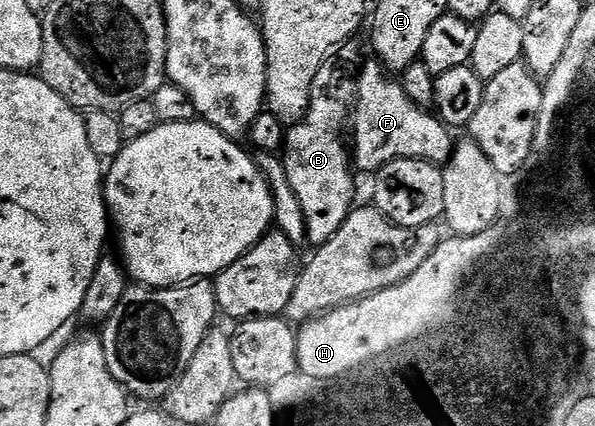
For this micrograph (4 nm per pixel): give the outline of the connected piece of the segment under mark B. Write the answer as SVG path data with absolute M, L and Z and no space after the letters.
M324 64L320 72L316 72L306 118L289 127L284 143L288 182L306 216L306 237L311 243L314 241L314 244L328 241L356 206L352 154L348 149L347 139L346 142L342 139L342 133L345 130L347 133L348 130L348 119L351 117L355 98L355 79L341 78L334 74L330 64Z

